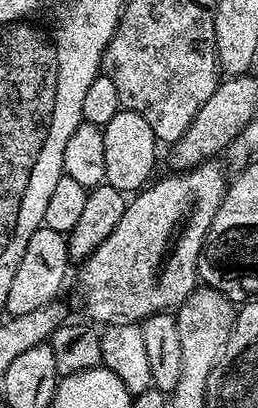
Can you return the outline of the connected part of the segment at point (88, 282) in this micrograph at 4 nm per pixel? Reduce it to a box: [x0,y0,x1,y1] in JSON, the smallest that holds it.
[79,162,229,326]

